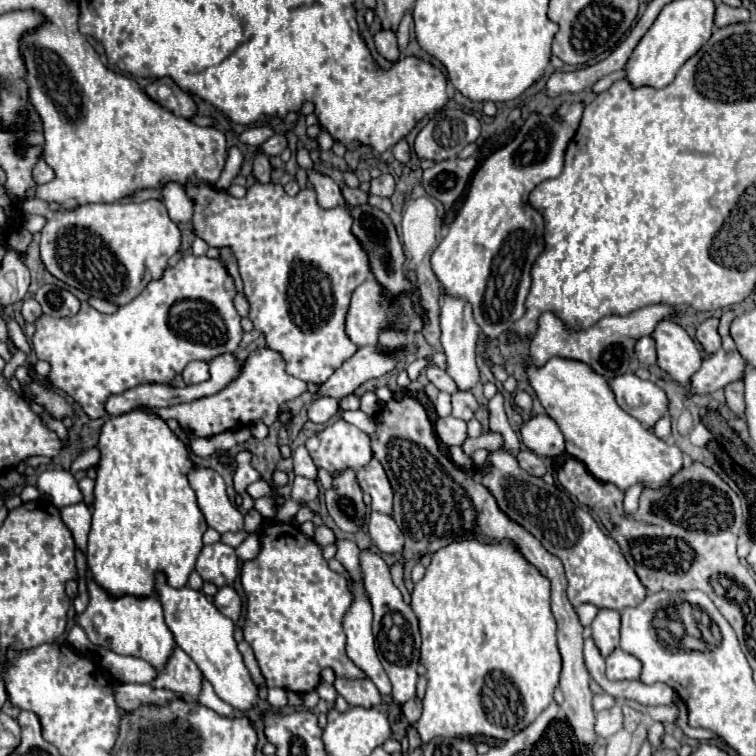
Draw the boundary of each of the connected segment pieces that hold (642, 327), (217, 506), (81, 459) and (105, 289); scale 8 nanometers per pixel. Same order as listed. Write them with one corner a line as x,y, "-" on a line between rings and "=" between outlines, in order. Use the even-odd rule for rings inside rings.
652,304
634,310
628,316
606,316
600,322
596,322
588,330
580,332
570,332
566,326
550,312
542,314
538,320
538,332
530,342
530,362
532,366
540,368
544,366
550,358
568,358
568,360
578,360
588,364
596,374
604,378
616,378
628,372
628,362
634,358
634,344
640,336
650,336
660,320
672,318
678,314
676,306
670,304
=
192,466
188,472
188,482
198,496
198,506
210,528
218,530
220,534
238,532
244,528
244,516
228,500
224,480
216,470
=
94,446
94,448
90,448
90,450
82,452
82,454
74,460
74,464
72,464
70,472
72,472
72,474
76,474
78,470
92,468
92,466
96,466
96,464
98,464
98,460
100,460
100,450
98,450
98,446
=
160,200
126,202
126,204
122,202
86,204
68,212
52,212
46,208
40,210
40,214
44,214
48,220
46,226
42,228
42,240
40,240
40,256
48,272
58,280
66,282
68,286
82,290
88,296
104,298
118,306
128,304
146,288
150,280
160,278
168,258
180,250
180,230
168,218
166,206

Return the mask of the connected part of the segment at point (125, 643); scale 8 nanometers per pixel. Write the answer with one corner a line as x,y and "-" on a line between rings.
86,574
86,580
90,602
82,614
74,616
74,620
86,632
90,642
94,646
108,648
122,656
144,658
156,670
164,670
170,654
176,648
176,642
172,640
172,632
168,632
168,626
164,624
162,604
156,598
134,598
134,596
112,598
92,580
90,574

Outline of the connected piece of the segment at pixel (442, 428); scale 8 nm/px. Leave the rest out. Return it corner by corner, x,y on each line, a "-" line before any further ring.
454,416
438,418
434,422
434,430
440,442
444,442
446,446
462,446
462,442
466,440
466,422

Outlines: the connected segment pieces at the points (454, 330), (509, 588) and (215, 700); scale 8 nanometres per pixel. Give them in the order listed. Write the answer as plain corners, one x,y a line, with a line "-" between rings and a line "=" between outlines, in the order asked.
446,296
442,300
442,348
446,354
446,372
456,382
458,390
472,390
480,382
478,366
476,366
476,340
480,334
478,324
472,318
472,308
468,302
=
462,540
448,544
440,548
432,556
432,564
426,568
426,576
414,586
412,590
412,610
416,618
420,620
420,636
422,636
422,664
426,666
426,696
422,700
422,716
416,724
418,736
424,744
436,736
488,736
496,740
510,740
518,732
522,732
528,724
532,724
552,702
554,690
560,682
560,668
562,668
562,658
556,646
556,620
550,610
550,584
548,578
544,578
532,564
524,560
524,556
516,550
516,546
510,540
502,540
500,544
482,544
478,540
=
204,680
204,684
202,684
202,692
200,692
200,696
198,696
198,702
200,702
202,706
214,710
214,712
220,714
220,716
232,716
232,714
234,714
234,708
232,708
230,704
222,702
222,700
216,696
216,692
214,692
214,688
212,688
212,684
210,684
208,680

